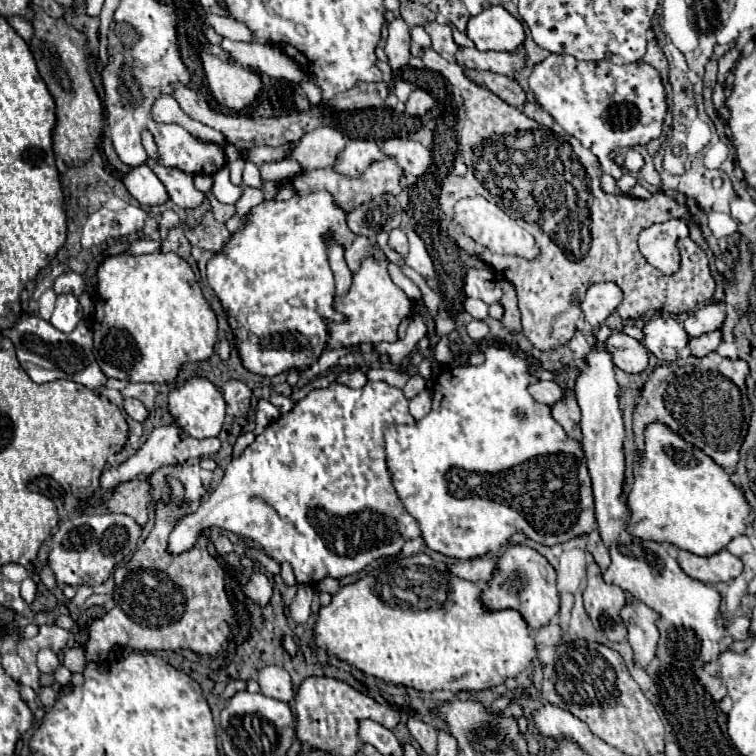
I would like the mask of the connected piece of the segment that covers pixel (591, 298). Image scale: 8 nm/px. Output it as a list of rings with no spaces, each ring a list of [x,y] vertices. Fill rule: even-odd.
[[[596,283],[588,289],[582,301],[582,311],[592,327],[600,327],[608,315],[612,315],[622,301],[622,289],[616,283]]]

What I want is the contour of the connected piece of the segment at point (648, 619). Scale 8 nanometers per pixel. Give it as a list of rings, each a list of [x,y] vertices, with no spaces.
[[[632,601],[622,609],[622,619],[628,627],[628,643],[634,649],[634,661],[646,667],[656,655],[658,643],[658,613],[642,601]]]

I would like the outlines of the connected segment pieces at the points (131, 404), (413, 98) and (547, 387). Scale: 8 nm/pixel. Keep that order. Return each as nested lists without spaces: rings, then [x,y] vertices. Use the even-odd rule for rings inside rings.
[[[124,399],[124,409],[126,409],[126,413],[128,413],[130,417],[134,417],[136,421],[146,421],[146,417],[148,417],[148,409],[146,409],[144,403],[138,401],[138,399]]]
[[[414,89],[406,101],[406,113],[408,115],[418,115],[422,117],[424,113],[428,113],[434,107],[434,99],[432,95],[428,95],[424,89]]]
[[[540,381],[540,383],[536,383],[536,385],[530,387],[530,395],[532,395],[536,401],[540,401],[540,403],[554,405],[554,403],[562,401],[564,391],[562,391],[562,387],[560,387],[558,383],[554,383],[554,381]]]

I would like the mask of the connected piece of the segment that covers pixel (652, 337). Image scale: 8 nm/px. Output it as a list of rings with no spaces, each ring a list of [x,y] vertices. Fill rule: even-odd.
[[[654,317],[644,325],[644,345],[660,361],[674,361],[676,355],[688,345],[690,337],[684,327],[674,319]]]

